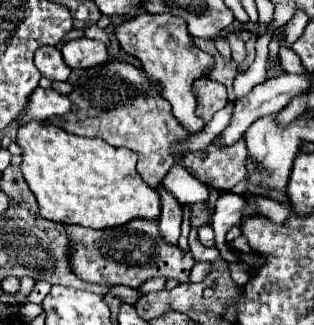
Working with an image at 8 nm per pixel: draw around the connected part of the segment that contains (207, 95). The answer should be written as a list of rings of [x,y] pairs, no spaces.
[[[209,77],[195,79],[193,93],[197,97],[197,111],[195,113],[205,123],[209,123],[213,119],[213,115],[227,105],[227,89]]]

